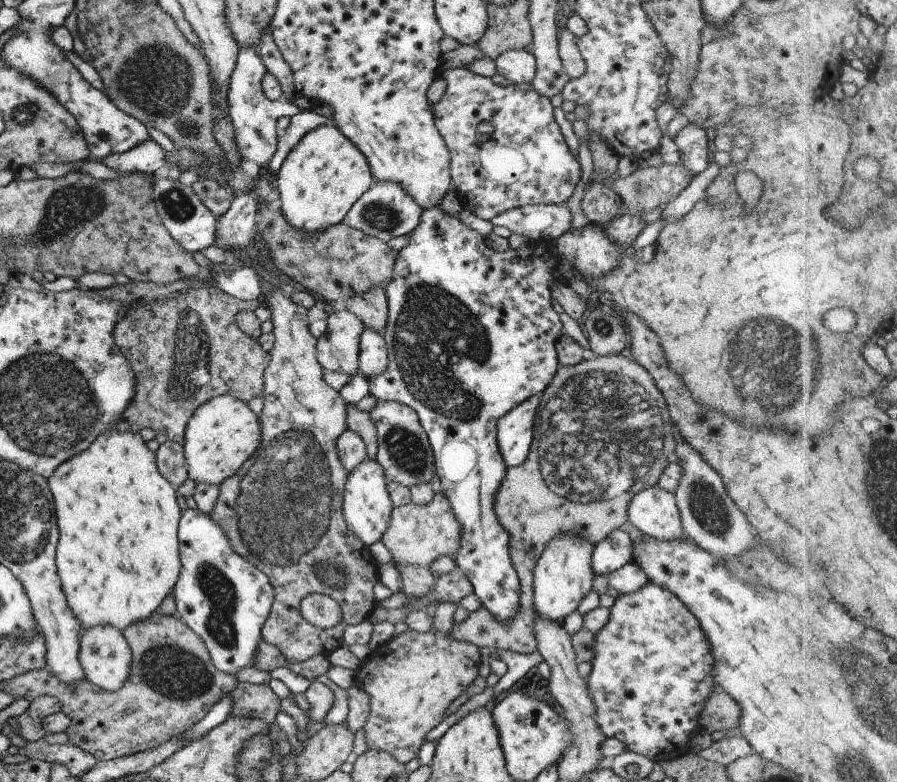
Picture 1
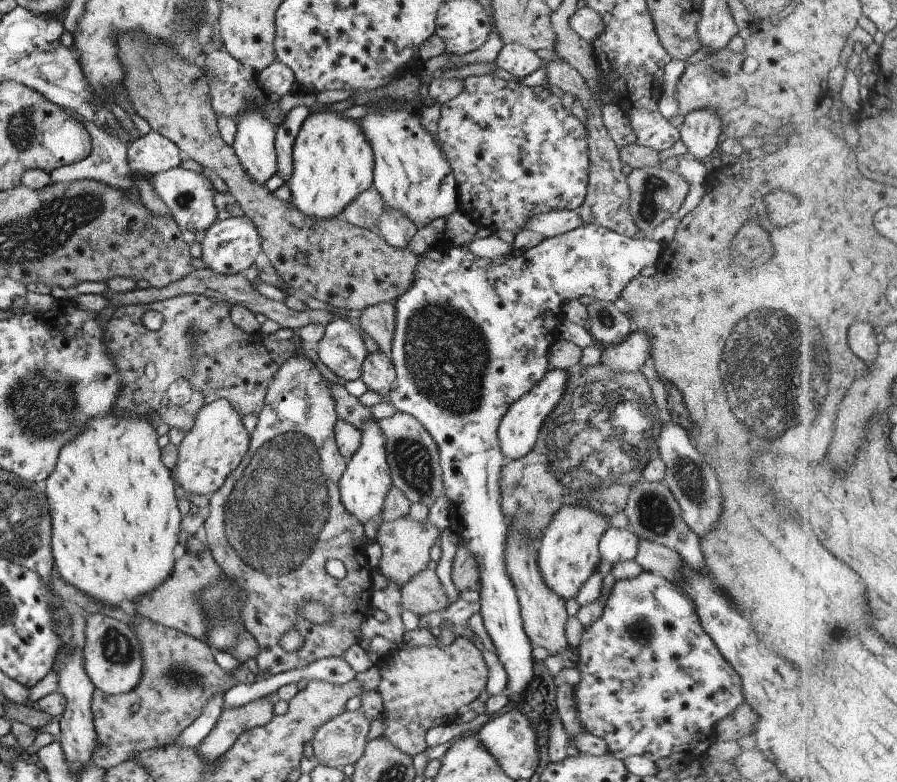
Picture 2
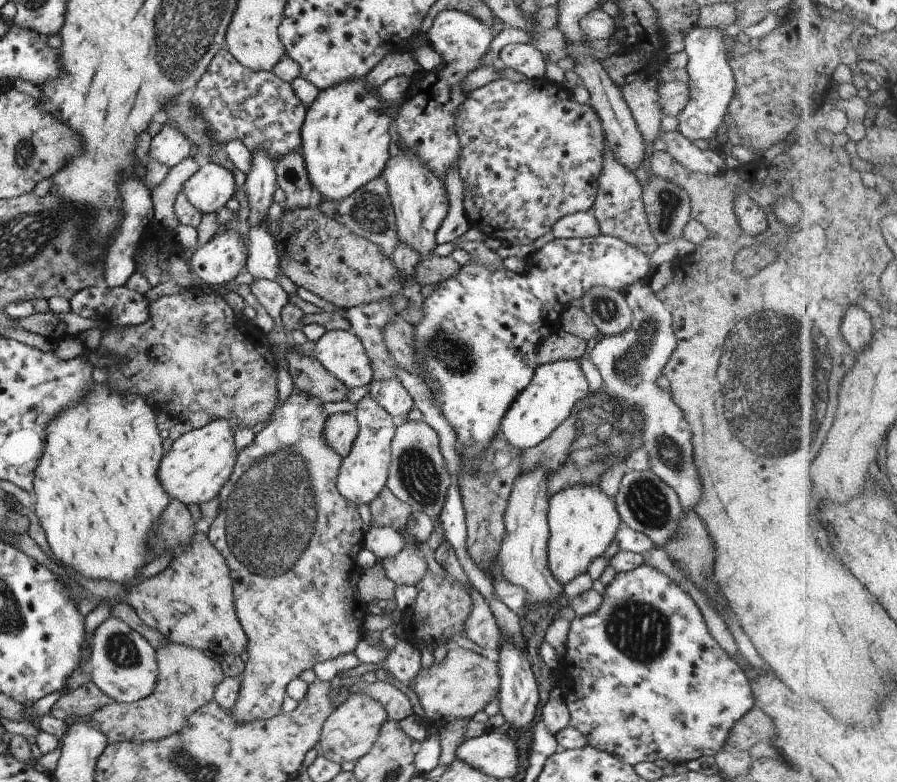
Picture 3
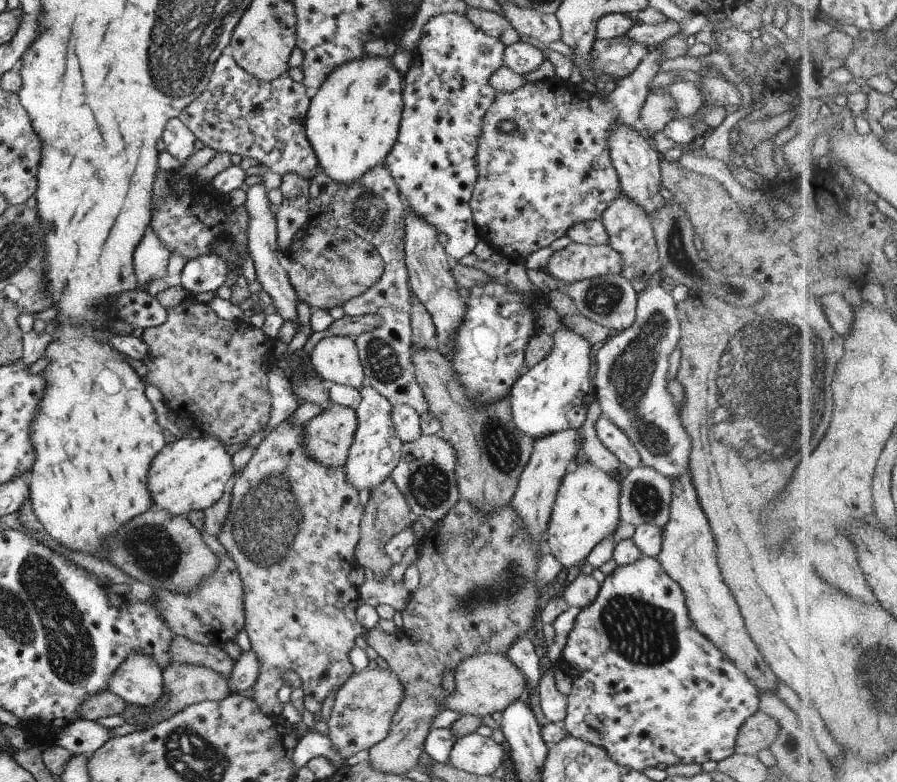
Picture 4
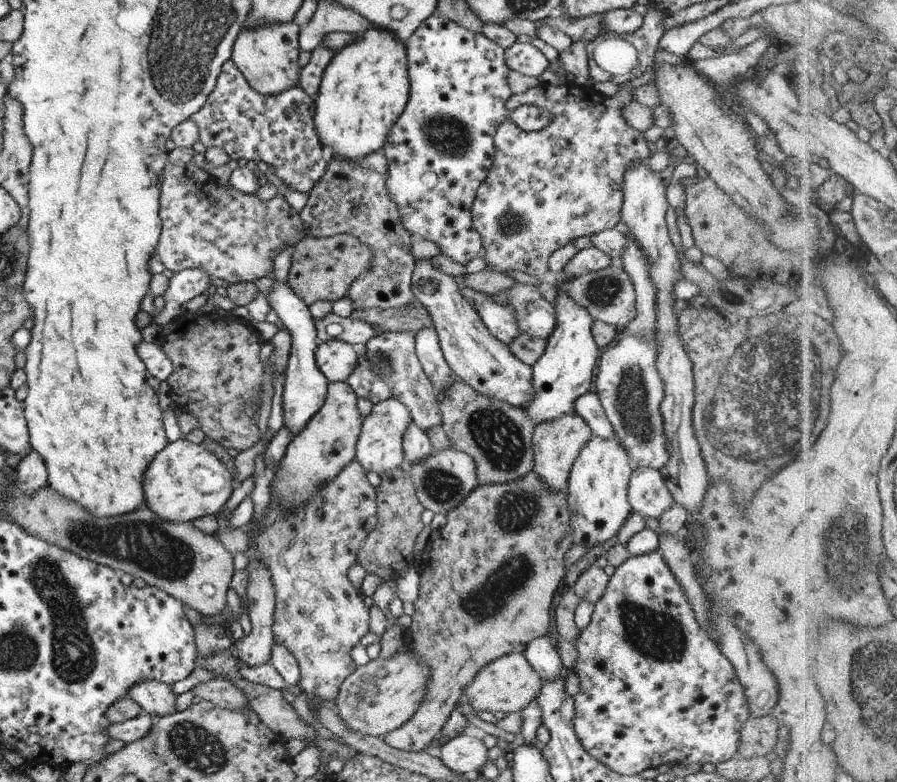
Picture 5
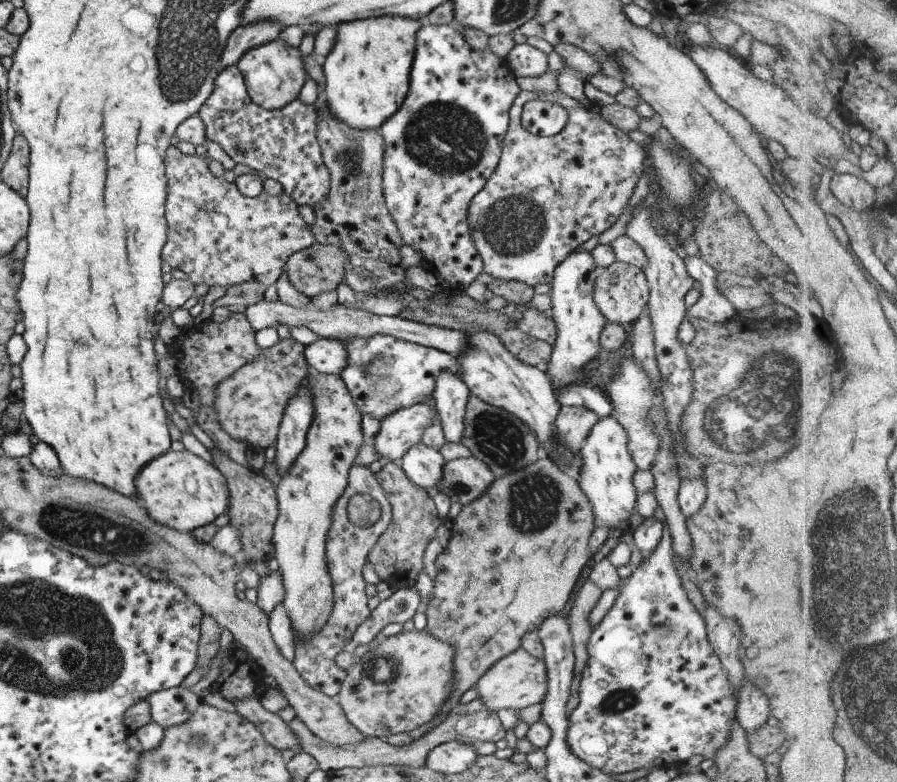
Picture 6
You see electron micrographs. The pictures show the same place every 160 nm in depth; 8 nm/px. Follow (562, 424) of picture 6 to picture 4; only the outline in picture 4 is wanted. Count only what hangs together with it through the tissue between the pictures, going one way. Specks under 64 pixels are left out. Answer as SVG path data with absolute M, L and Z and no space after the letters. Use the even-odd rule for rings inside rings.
M576 429L560 430L532 441L532 453L518 476L517 488L509 502L522 518L532 541L540 541L545 536L557 489L569 464L577 460L577 455L581 453L581 444L582 436Z

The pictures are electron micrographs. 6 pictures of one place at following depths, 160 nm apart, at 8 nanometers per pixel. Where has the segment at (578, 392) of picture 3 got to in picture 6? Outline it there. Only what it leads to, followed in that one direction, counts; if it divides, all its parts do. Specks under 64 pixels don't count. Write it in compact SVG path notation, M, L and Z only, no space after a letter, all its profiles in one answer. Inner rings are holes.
M578 249L571 251L554 268L549 285L551 289L550 312L556 326L556 339L550 357L542 367L553 390L559 385L574 383L577 377L580 382L583 378L582 368L591 359L595 359L600 351L598 336L607 322L592 297L597 272L599 270L591 253Z

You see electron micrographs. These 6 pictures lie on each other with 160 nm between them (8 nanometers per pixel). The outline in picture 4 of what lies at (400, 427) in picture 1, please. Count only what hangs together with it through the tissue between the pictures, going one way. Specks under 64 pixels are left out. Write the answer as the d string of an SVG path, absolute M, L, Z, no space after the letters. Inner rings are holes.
M420 434L410 443L402 443L400 457L389 478L405 497L413 519L421 516L439 522L458 501L458 484L455 476L456 454L453 447L439 434Z

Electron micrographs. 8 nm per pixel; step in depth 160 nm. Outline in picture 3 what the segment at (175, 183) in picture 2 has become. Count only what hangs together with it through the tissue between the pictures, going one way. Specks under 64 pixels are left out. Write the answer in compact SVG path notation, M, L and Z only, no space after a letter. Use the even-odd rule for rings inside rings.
M209 162L188 172L180 192L200 213L217 212L235 195L233 174L229 169Z

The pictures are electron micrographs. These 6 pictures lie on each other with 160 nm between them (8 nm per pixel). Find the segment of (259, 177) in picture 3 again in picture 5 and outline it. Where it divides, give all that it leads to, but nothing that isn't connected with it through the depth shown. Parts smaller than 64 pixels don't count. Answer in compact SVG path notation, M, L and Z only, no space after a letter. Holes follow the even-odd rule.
M272 272L267 276L274 280L273 288L267 296L269 306L285 326L290 336L290 351L288 363L284 370L282 388L282 424L294 437L307 421L321 408L326 395L328 380L321 374L314 361L314 350L318 345L317 333L308 306L286 285L277 281Z

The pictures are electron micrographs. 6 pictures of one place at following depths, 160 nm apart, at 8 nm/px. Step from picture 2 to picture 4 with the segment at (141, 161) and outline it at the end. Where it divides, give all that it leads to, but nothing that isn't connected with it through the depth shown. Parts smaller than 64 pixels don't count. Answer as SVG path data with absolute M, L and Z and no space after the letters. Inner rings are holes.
M173 117L165 123L161 142L165 144L165 151L169 152L177 160L185 160L193 154L193 144L195 144L193 133L178 119Z

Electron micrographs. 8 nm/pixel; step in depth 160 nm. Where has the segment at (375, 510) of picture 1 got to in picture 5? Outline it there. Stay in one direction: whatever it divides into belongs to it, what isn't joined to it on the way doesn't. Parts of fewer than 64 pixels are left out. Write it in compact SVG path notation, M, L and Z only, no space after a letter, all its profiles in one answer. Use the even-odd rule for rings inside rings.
M389 397L388 399L382 400L380 403L372 405L371 412L362 418L362 425L360 428L360 433L355 443L355 454L354 460L357 461L367 472L371 470L375 474L380 474L382 472L389 472L394 468L399 466L404 466L403 463L403 453L402 453L402 433L412 422L412 418L409 414L409 409L401 404L397 399Z

